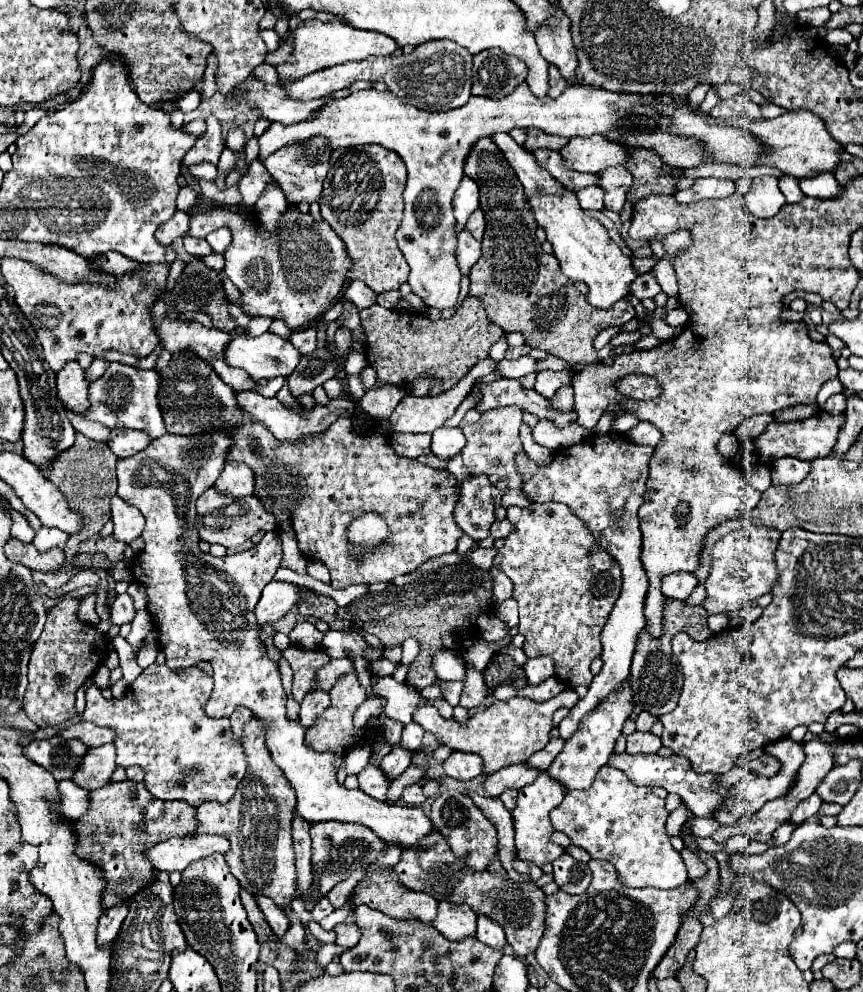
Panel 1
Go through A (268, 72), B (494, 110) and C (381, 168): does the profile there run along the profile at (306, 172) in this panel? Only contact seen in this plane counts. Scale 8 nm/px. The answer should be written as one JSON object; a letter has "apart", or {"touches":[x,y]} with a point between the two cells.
{"A":"apart","B":{"touches":[300,141]},"C":{"touches":[326,175]}}

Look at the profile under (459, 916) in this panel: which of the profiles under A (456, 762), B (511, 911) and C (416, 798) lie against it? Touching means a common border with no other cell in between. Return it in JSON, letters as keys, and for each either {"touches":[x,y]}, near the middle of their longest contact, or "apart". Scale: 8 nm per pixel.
{"A":"apart","B":{"touches":[460,903]},"C":"apart"}

